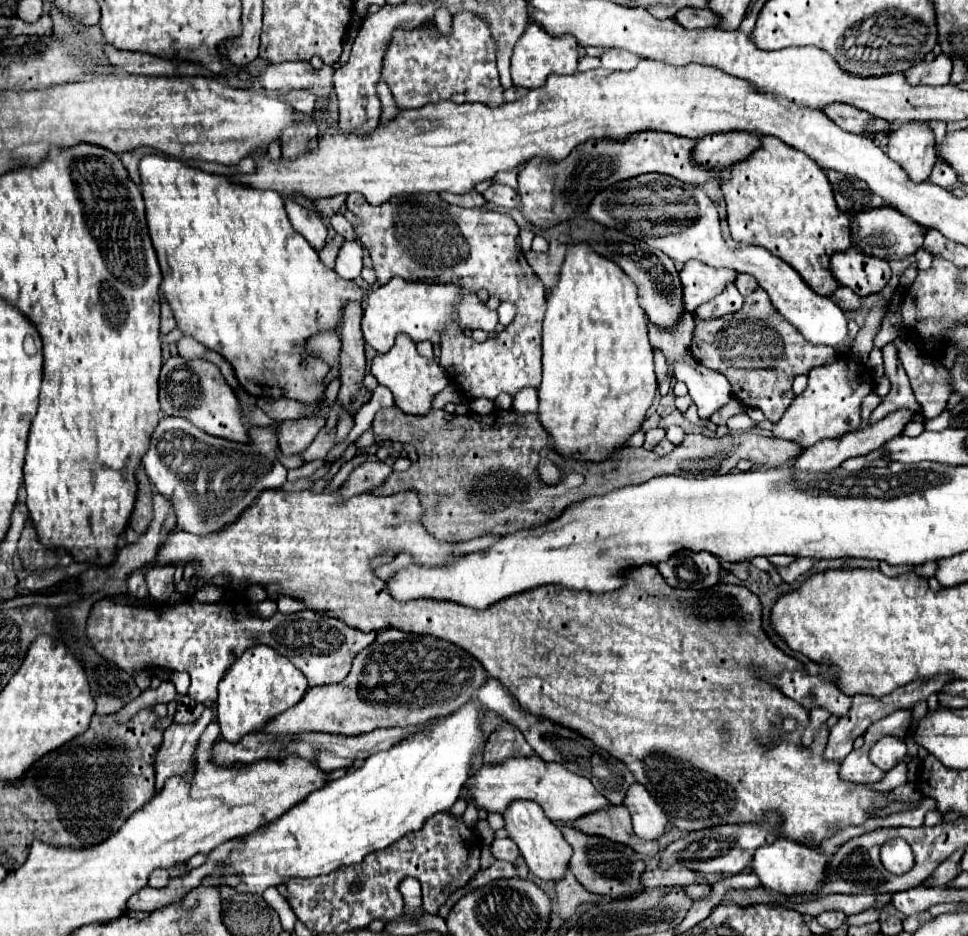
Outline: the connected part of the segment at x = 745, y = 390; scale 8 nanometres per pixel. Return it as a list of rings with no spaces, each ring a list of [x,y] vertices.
[[[760,287],[744,299],[738,313],[730,313],[714,321],[700,321],[694,317],[694,323],[694,341],[690,343],[690,353],[694,349],[694,359],[722,373],[734,389],[734,399],[746,407],[762,409],[772,423],[784,415],[796,397],[792,393],[794,377],[808,375],[810,369],[836,359],[834,349],[826,345],[810,345],[810,341],[806,341],[796,327],[788,325],[774,309],[768,293]]]

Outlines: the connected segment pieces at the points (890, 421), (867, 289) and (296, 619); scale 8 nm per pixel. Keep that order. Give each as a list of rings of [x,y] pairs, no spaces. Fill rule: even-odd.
[[[890,413],[890,417],[884,417],[882,421],[878,421],[878,423],[874,423],[874,425],[866,425],[866,427],[862,427],[862,429],[850,431],[850,433],[838,437],[838,439],[824,439],[824,441],[820,441],[820,443],[816,443],[816,445],[804,449],[804,453],[798,457],[798,461],[796,461],[796,465],[794,465],[794,471],[816,471],[816,473],[820,473],[820,471],[830,471],[830,469],[840,467],[840,465],[842,465],[846,459],[850,459],[850,457],[868,455],[868,453],[880,449],[888,439],[900,435],[902,429],[904,429],[904,425],[906,425],[908,421],[912,421],[914,415],[916,415],[916,413],[894,413],[894,415]]]
[[[854,245],[844,253],[832,255],[832,273],[840,285],[854,289],[862,297],[882,291],[892,275],[888,261],[862,255]]]
[[[226,591],[216,603],[200,603],[194,597],[184,597],[178,605],[160,603],[158,607],[136,607],[102,599],[96,601],[90,611],[88,637],[102,657],[114,661],[128,673],[136,673],[144,669],[144,665],[152,669],[186,671],[192,681],[188,697],[206,703],[216,701],[216,687],[224,671],[256,643],[268,645],[288,657],[306,675],[308,685],[316,687],[342,681],[350,671],[352,659],[374,641],[376,633],[364,633],[326,613],[314,613],[310,609],[292,615],[276,611],[268,619],[250,615],[250,611],[240,613],[240,595]]]

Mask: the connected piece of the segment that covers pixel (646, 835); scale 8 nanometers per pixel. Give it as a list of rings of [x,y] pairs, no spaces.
[[[634,783],[624,799],[626,809],[632,815],[634,833],[642,839],[660,839],[668,833],[668,817],[664,809],[654,801],[654,797],[642,787],[640,783]]]

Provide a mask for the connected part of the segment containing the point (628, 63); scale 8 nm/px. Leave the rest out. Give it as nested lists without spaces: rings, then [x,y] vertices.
[[[610,49],[608,53],[602,55],[602,67],[606,69],[616,69],[616,71],[630,71],[634,69],[634,65],[638,65],[638,61],[642,61],[644,57],[634,55],[630,51],[624,49]]]

